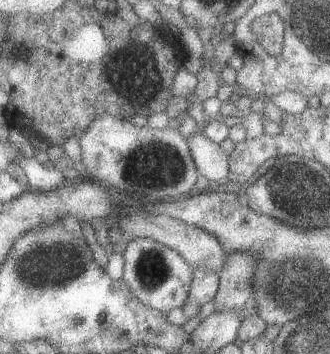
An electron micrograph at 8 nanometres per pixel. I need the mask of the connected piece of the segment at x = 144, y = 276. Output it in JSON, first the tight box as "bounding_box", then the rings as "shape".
{"bounding_box":[122,238,195,313],"shape":[[[132,238],[124,253],[124,272],[122,277],[133,294],[144,303],[161,312],[172,313],[184,309],[191,301],[191,288],[195,271],[186,258],[170,246],[150,238]]]}

